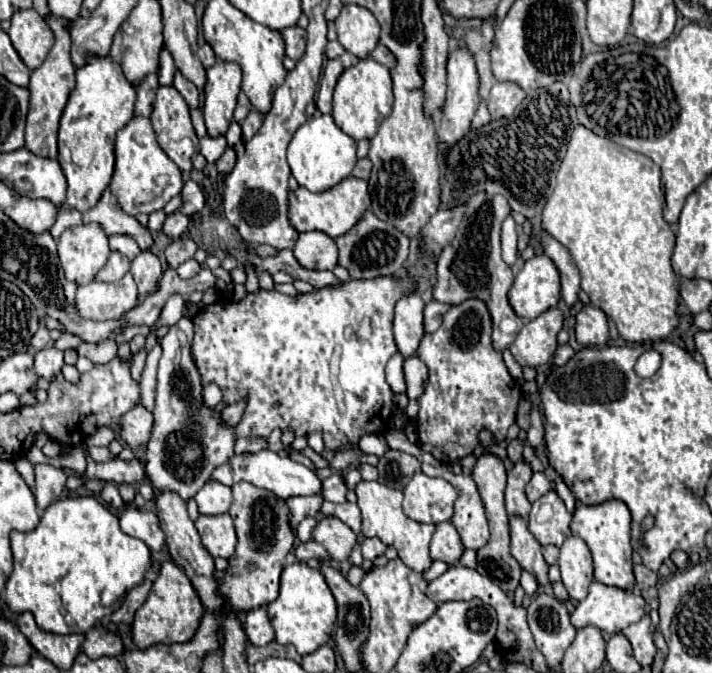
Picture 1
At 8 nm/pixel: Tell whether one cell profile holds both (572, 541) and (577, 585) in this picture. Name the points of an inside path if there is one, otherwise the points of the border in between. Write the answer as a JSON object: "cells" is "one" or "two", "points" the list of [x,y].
{"cells":"one","points":[[572,557],[578,581]]}

